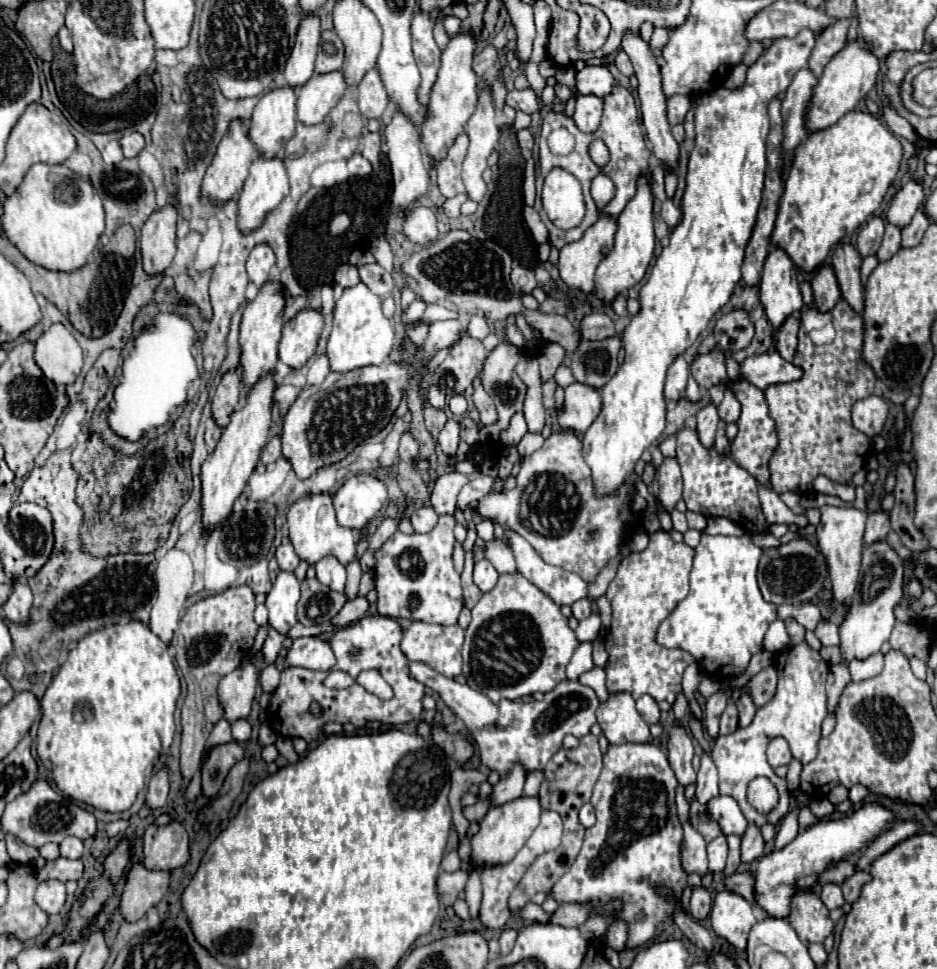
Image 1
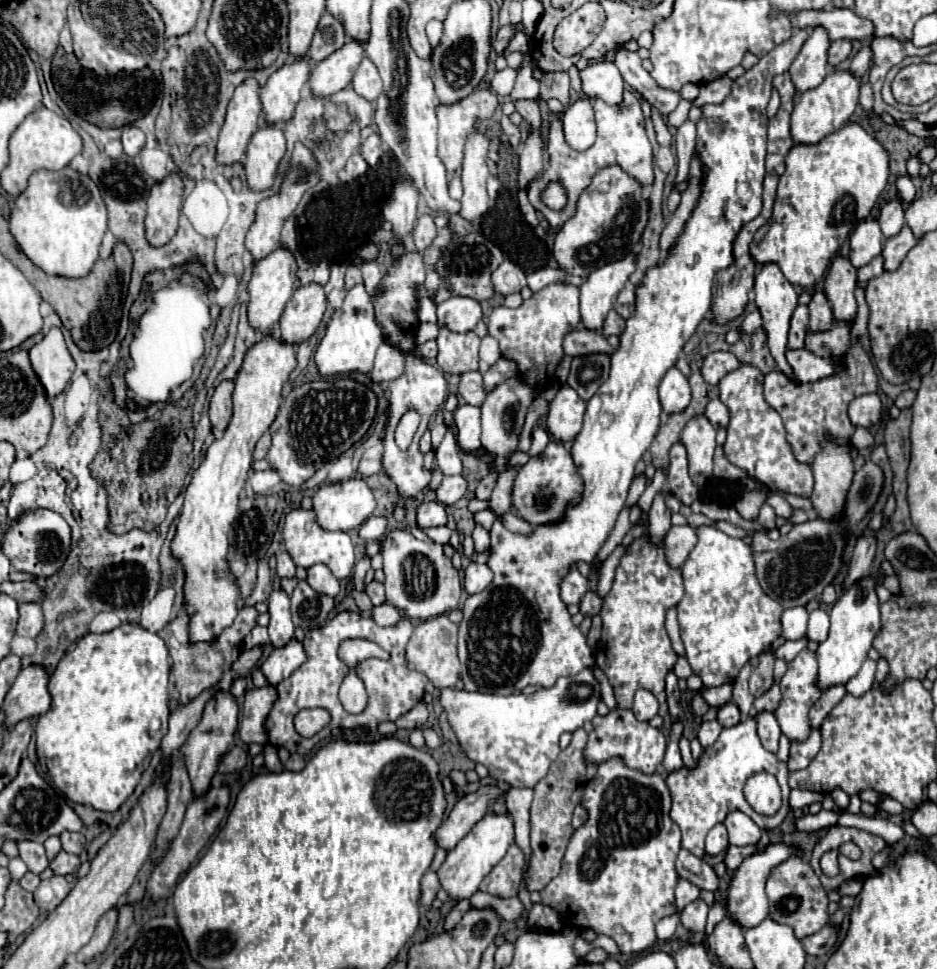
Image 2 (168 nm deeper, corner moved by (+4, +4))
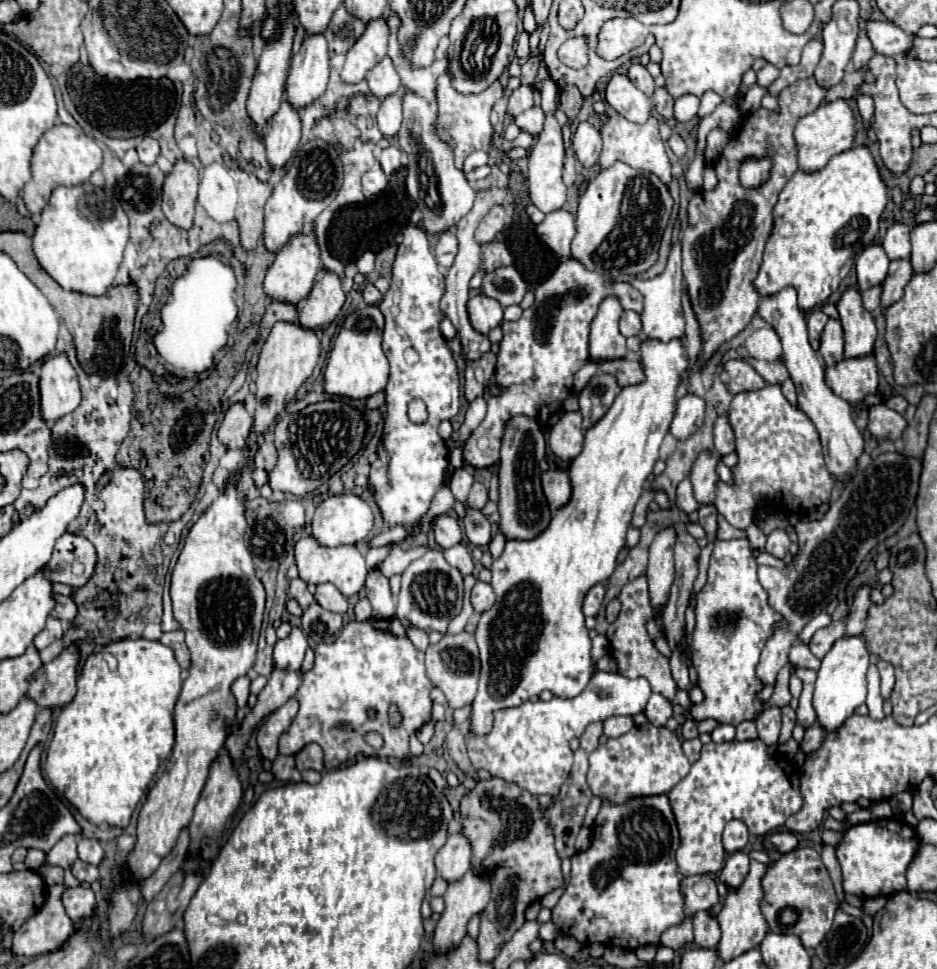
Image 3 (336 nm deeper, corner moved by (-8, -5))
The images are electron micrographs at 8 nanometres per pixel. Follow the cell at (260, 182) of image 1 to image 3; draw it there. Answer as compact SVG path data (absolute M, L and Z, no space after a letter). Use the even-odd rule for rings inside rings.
M282 102L278 112L266 122L264 144L272 168L282 168L294 154L300 142L300 114L290 102Z

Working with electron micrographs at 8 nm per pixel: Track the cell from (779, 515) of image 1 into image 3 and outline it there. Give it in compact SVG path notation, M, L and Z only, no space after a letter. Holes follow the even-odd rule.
M774 530L770 536L768 536L768 542L766 542L766 552L774 558L784 558L786 552L788 552L788 546L790 546L790 538L784 530Z

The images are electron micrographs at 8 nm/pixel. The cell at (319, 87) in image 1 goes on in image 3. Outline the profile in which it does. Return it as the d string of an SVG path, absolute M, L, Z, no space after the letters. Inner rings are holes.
M384 16L370 20L366 24L364 34L346 54L346 62L342 68L342 80L348 84L356 84L364 80L366 72L374 68L386 56L388 36L390 36L390 26L386 26Z

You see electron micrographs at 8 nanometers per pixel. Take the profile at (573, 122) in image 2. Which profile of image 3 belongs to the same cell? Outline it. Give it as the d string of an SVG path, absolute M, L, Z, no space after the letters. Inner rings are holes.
M580 122L576 132L574 132L574 138L572 138L572 148L574 148L576 158L580 160L580 164L584 168L594 166L598 162L598 156L602 150L600 132L592 124Z

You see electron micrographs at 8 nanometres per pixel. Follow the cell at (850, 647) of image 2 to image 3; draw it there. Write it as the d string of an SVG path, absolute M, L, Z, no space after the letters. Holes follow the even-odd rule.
M862 636L840 638L838 642L834 642L832 650L824 656L816 678L816 688L814 688L814 710L818 716L818 724L826 732L838 730L838 726L842 726L842 722L846 722L846 718L852 716L860 704L864 704L868 656L870 654L864 646Z

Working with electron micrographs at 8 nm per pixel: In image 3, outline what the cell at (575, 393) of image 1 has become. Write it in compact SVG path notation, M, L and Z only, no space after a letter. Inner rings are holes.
M564 412L558 418L558 422L550 428L550 436L548 436L550 450L562 462L570 462L580 454L582 442L584 442L582 414L580 412Z

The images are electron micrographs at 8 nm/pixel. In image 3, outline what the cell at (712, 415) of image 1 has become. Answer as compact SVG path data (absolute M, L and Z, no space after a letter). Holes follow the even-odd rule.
M702 452L692 468L690 482L694 488L694 498L700 504L712 504L716 498L716 462L718 458L712 452Z

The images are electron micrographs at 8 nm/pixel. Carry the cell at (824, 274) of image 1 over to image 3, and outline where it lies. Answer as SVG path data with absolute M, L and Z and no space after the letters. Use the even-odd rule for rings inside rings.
M828 320L820 338L820 354L826 366L834 366L844 358L844 332L838 320Z

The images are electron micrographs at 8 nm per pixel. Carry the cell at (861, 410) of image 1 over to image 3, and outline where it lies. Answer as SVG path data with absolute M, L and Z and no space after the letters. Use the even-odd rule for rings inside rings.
M878 404L870 408L870 422L868 430L876 438L888 438L888 440L898 440L906 428L906 420L902 414L896 410L888 408L886 404Z

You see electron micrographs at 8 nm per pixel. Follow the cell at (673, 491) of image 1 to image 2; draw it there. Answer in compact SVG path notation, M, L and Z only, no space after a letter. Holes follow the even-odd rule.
M660 491L648 513L648 533L652 541L662 541L670 529L670 509L666 507L666 495Z

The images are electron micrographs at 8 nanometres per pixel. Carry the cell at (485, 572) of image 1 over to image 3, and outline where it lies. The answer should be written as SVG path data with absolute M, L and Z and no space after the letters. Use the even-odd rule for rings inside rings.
M478 580L476 586L472 588L472 598L470 598L470 600L472 600L474 612L482 614L482 612L490 610L490 606L494 606L494 602L496 602L496 594L494 594L494 590L492 590L490 584Z

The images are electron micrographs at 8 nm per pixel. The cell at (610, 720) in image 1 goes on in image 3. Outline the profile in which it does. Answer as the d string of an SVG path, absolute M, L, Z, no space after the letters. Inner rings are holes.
M648 722L644 726L634 726L630 732L618 738L608 738L606 744L598 746L590 754L588 786L600 800L622 804L638 796L668 794L688 772L690 762L682 752L678 736L666 726L656 728Z

